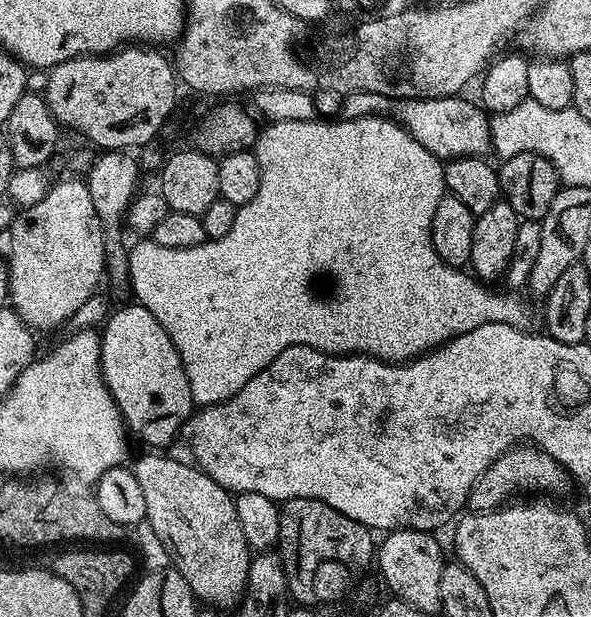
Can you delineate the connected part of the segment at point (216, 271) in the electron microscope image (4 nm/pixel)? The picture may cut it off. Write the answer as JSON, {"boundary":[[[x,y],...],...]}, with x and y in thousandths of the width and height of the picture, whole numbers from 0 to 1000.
{"boundary":[[[626,188],[607,193],[587,193],[584,196],[567,194],[567,198],[543,198],[531,194],[526,198],[460,198],[457,196],[447,209],[435,219],[431,232],[431,248],[438,259],[438,311],[431,311],[431,319],[418,331],[399,335],[396,350],[396,363],[391,373],[381,382],[369,387],[352,387],[343,395],[337,395],[330,402],[276,402],[276,395],[262,395],[257,389],[232,389],[239,392],[223,394],[218,407],[218,455],[217,462],[225,464],[225,476],[230,488],[242,499],[249,499],[249,506],[255,506],[255,512],[262,512],[262,519],[269,519],[269,525],[276,525],[276,538],[283,538],[283,545],[289,545],[289,558],[296,558],[296,564],[306,579],[310,590],[310,603],[316,603],[316,622],[323,622],[323,642],[328,653],[335,660],[362,658],[365,652],[382,652],[391,642],[398,642],[398,635],[404,635],[404,629],[411,629],[411,622],[418,622],[418,616],[425,616],[425,609],[431,609],[445,596],[452,596],[452,590],[459,590],[459,583],[465,583],[465,577],[472,577],[472,571],[484,567],[487,561],[525,561],[535,567],[545,567],[548,574],[621,574],[626,580],[645,580],[651,587],[689,587],[695,580],[706,580],[711,574],[723,574],[734,567],[739,561],[748,561],[753,554],[770,545],[777,545],[783,538],[797,538],[797,532],[810,532],[810,525],[858,525],[876,532],[902,532],[912,522],[912,502],[900,496],[904,491],[897,488],[887,475],[882,473],[854,473],[861,476],[839,476],[834,467],[816,460],[799,442],[788,441],[785,436],[758,431],[746,417],[743,408],[736,408],[736,395],[729,389],[729,363],[736,357],[736,337],[743,337],[743,324],[753,319],[756,310],[753,305],[753,272],[748,258],[739,256],[729,246],[723,245],[701,220],[690,217],[677,198],[667,196],[658,188]]]}

